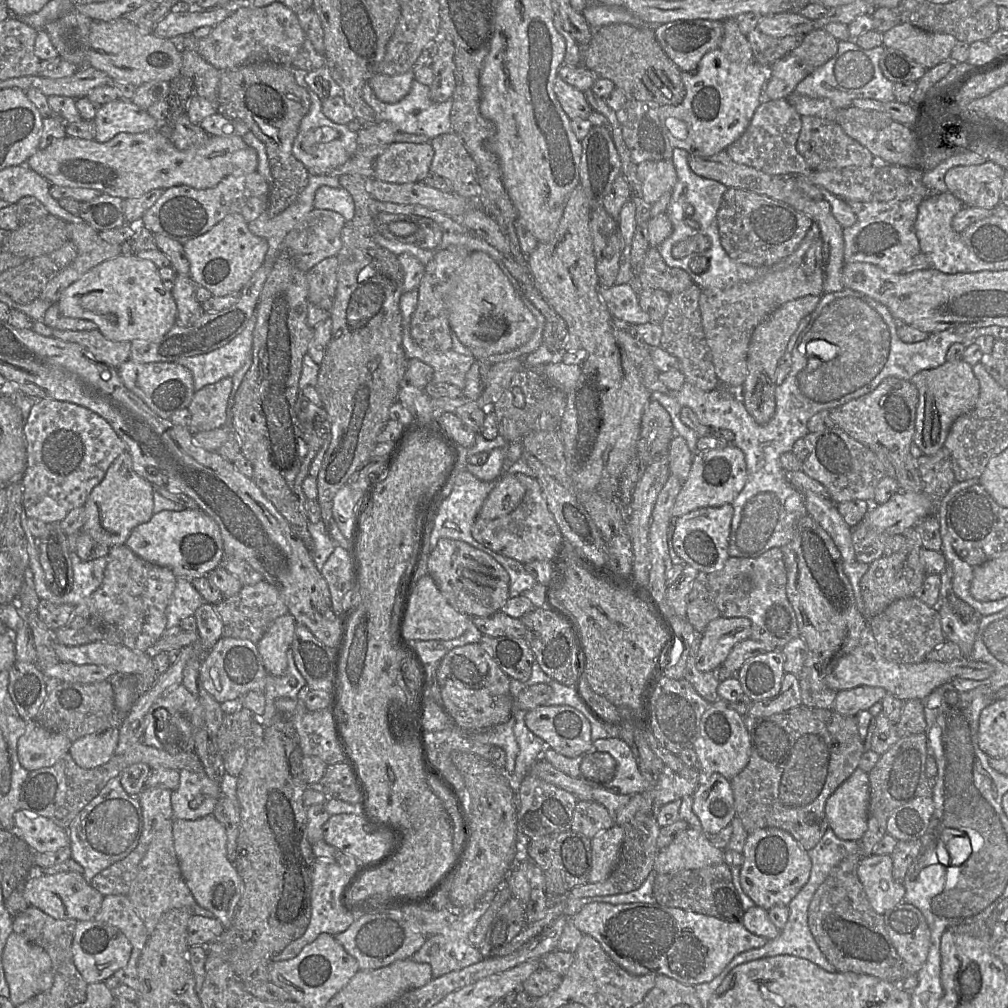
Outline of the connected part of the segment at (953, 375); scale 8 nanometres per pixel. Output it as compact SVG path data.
M962 359L946 361L937 368L920 371L910 381L918 390L913 442L923 455L932 456L944 446L953 422L975 407L980 394L979 381L973 367Z

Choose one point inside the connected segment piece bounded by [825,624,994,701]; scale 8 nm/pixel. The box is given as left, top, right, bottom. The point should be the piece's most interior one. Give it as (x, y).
(864, 665)

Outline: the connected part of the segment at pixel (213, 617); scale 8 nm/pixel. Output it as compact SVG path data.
M204 602L194 613L196 620L198 646L202 656L223 636L223 624L214 605Z

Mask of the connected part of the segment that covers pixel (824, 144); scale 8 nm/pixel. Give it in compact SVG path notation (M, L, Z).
M801 116L801 119L802 128L796 149L812 171L841 170L850 166L870 167L878 163L872 153L849 137L838 123L815 116Z

